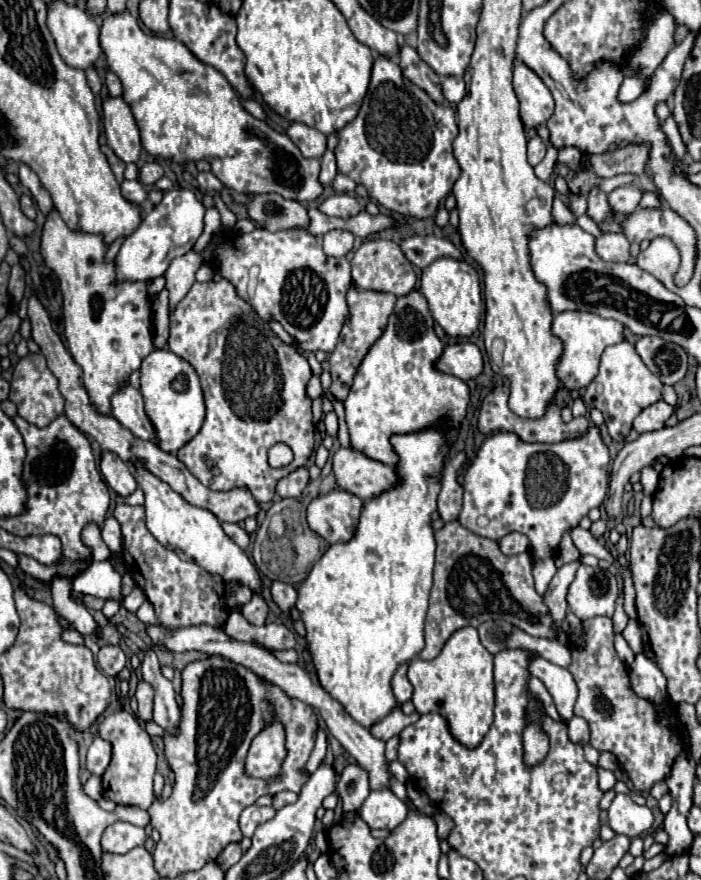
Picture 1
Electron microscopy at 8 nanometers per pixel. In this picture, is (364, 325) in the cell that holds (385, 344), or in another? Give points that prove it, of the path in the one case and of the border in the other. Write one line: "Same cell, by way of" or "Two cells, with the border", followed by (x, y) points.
Two cells, with the border (343, 402), (352, 386), (357, 366), (360, 366), (365, 354), (368, 353), (376, 339), (384, 332), (397, 298)

